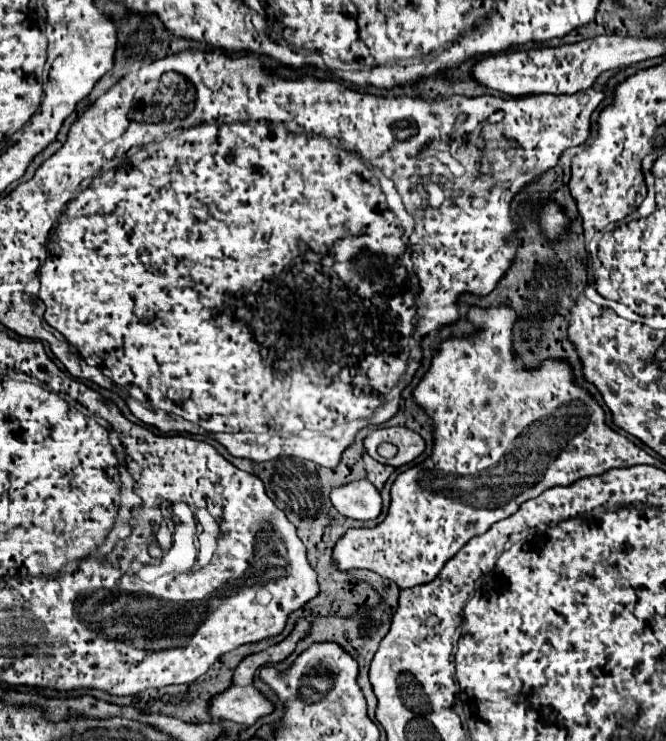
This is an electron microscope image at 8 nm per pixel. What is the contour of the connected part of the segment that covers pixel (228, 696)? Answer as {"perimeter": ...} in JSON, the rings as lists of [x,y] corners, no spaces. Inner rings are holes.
{"perimeter":[[[252,685],[228,687],[208,703],[210,717],[232,721],[238,725],[254,725],[262,715],[268,715],[270,711],[272,703],[266,701],[264,695]]]}

